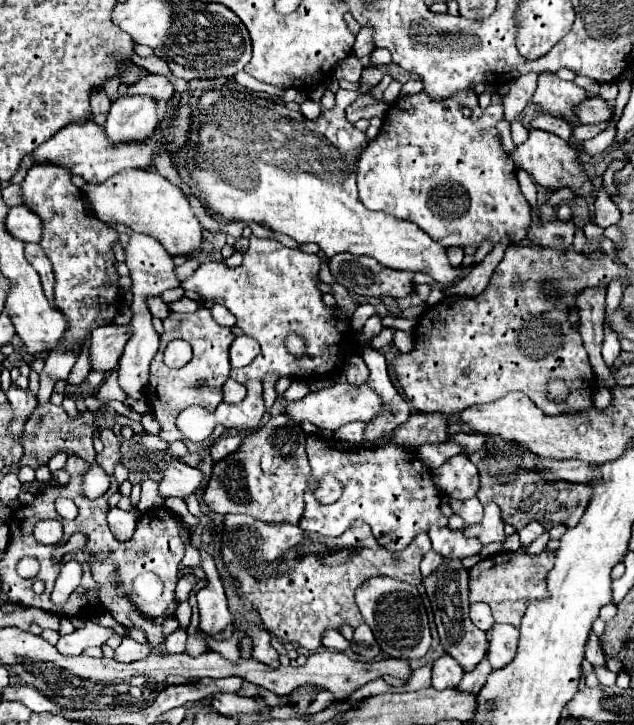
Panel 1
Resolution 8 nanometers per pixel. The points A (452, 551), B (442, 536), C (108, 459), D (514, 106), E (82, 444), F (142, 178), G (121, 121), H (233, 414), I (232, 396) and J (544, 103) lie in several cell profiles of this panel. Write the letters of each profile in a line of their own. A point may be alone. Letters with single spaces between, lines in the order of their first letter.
A B
C
D
E
F
G
H
I
J

